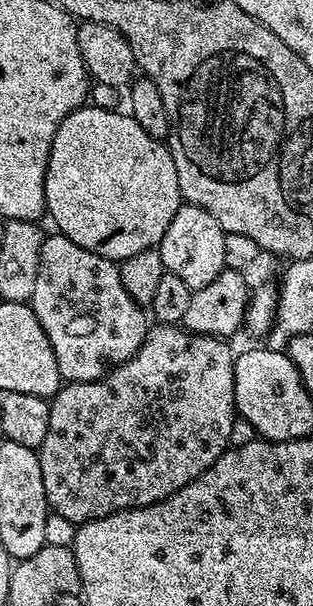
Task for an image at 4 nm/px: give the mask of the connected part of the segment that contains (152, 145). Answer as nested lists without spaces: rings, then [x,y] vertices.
[[[91,106],[75,108],[62,122],[62,126],[58,126],[58,134],[54,134],[54,142],[50,146],[50,158],[44,175],[44,206],[47,215],[49,217],[52,215],[52,220],[56,223],[55,231],[59,235],[70,238],[70,242],[78,242],[82,250],[90,250],[94,254],[102,254],[102,258],[119,262],[134,254],[142,254],[142,250],[147,248],[156,248],[162,234],[166,234],[166,226],[170,226],[174,214],[178,214],[181,203],[178,170],[174,170],[172,151],[165,141],[155,140],[150,134],[146,134],[146,130],[142,130],[139,122],[127,111],[115,112],[112,108],[91,108]]]

